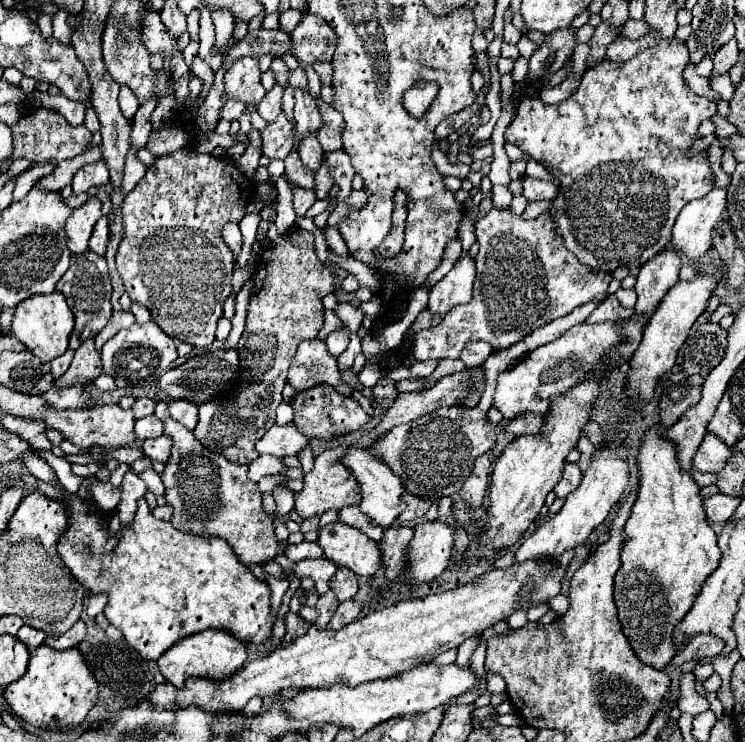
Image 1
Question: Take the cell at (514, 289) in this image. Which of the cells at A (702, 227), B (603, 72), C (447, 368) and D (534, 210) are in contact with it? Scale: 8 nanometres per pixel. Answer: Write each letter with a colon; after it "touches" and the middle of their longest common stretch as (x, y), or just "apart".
A: apart
B: touches (571, 251)
C: touches (448, 358)
D: touches (535, 218)

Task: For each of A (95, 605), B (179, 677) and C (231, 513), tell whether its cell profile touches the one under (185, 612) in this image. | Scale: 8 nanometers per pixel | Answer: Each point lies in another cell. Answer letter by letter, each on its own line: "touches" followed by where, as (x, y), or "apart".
A: touches (107, 598)
B: touches (199, 632)
C: touches (211, 536)

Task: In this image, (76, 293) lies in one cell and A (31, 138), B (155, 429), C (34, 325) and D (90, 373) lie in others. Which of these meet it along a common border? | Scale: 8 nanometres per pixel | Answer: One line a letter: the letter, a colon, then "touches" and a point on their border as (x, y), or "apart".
A: apart
B: apart
C: touches (71, 311)
D: touches (83, 342)

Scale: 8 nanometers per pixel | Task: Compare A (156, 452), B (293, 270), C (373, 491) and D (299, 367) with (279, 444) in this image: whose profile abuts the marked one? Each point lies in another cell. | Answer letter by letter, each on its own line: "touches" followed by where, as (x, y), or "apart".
A: apart
B: touches (261, 438)
C: apart
D: apart

